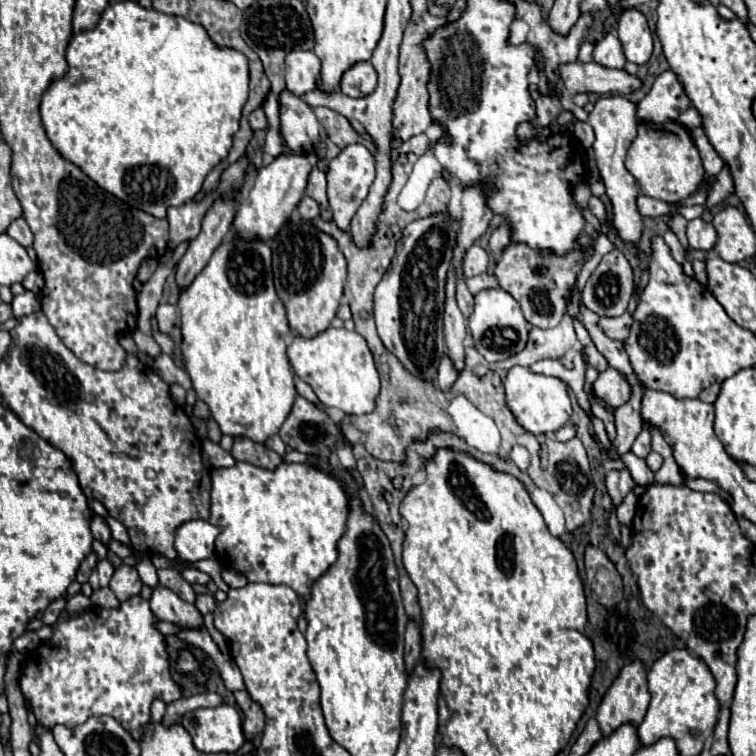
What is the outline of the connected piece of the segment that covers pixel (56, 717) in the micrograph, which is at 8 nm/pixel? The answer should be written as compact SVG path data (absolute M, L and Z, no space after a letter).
M140 595L122 601L116 609L92 607L78 615L70 615L64 609L50 641L42 643L28 655L20 677L24 707L32 709L38 723L46 729L54 729L56 725L72 729L92 715L110 715L132 733L144 729L152 721L150 707L154 699L172 703L182 697L182 687L170 675L170 655L166 651L166 639L156 627L158 621L160 619L152 613L150 603Z

